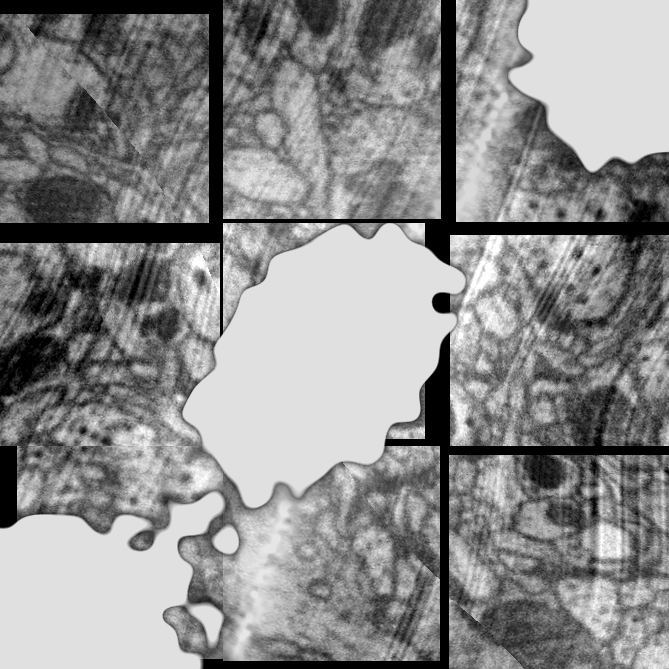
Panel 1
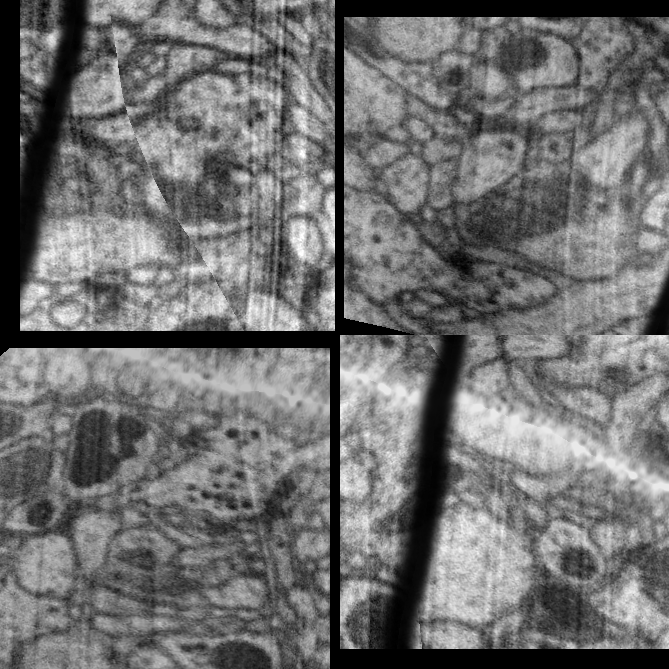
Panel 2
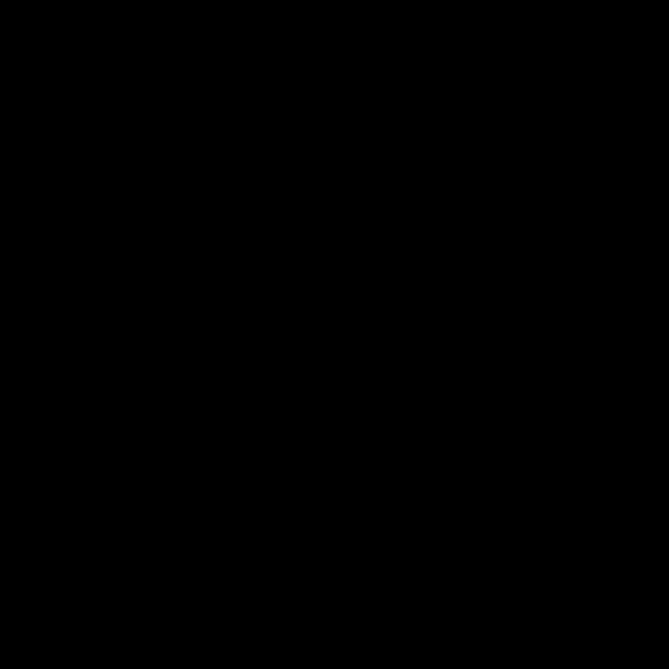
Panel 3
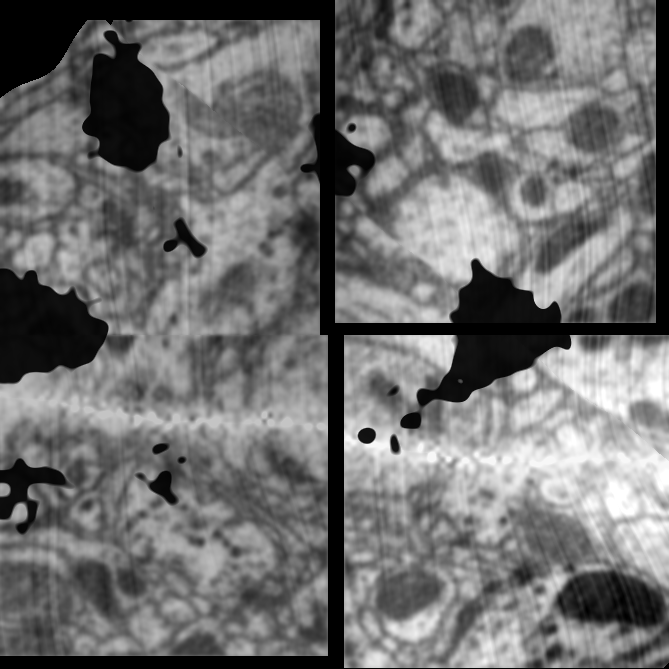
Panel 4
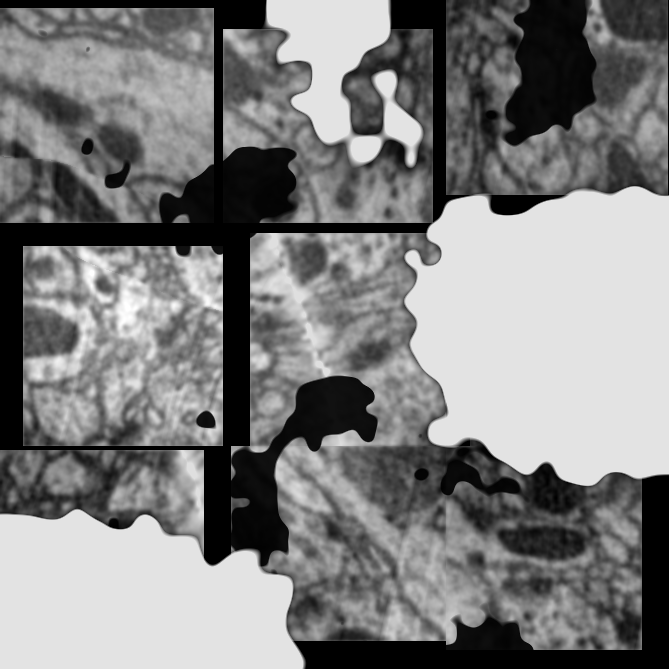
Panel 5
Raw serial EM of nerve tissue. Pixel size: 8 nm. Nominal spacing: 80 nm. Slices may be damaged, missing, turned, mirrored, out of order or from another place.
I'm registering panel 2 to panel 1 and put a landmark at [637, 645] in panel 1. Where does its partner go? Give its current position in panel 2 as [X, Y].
[435, 189]

